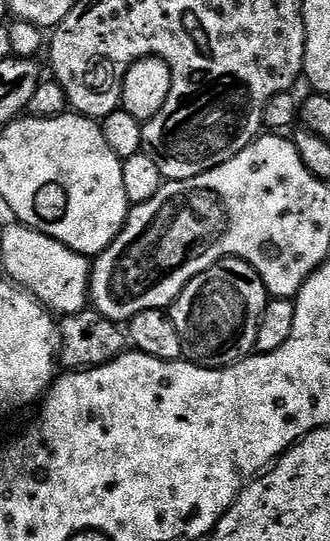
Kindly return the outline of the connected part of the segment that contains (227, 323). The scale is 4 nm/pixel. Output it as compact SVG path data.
M233 258L221 260L204 270L204 274L196 274L196 278L192 278L192 282L188 282L188 286L184 286L184 290L174 299L168 312L176 326L176 334L180 334L183 357L199 368L227 368L229 364L245 360L256 349L256 334L267 303L264 282L248 262Z

